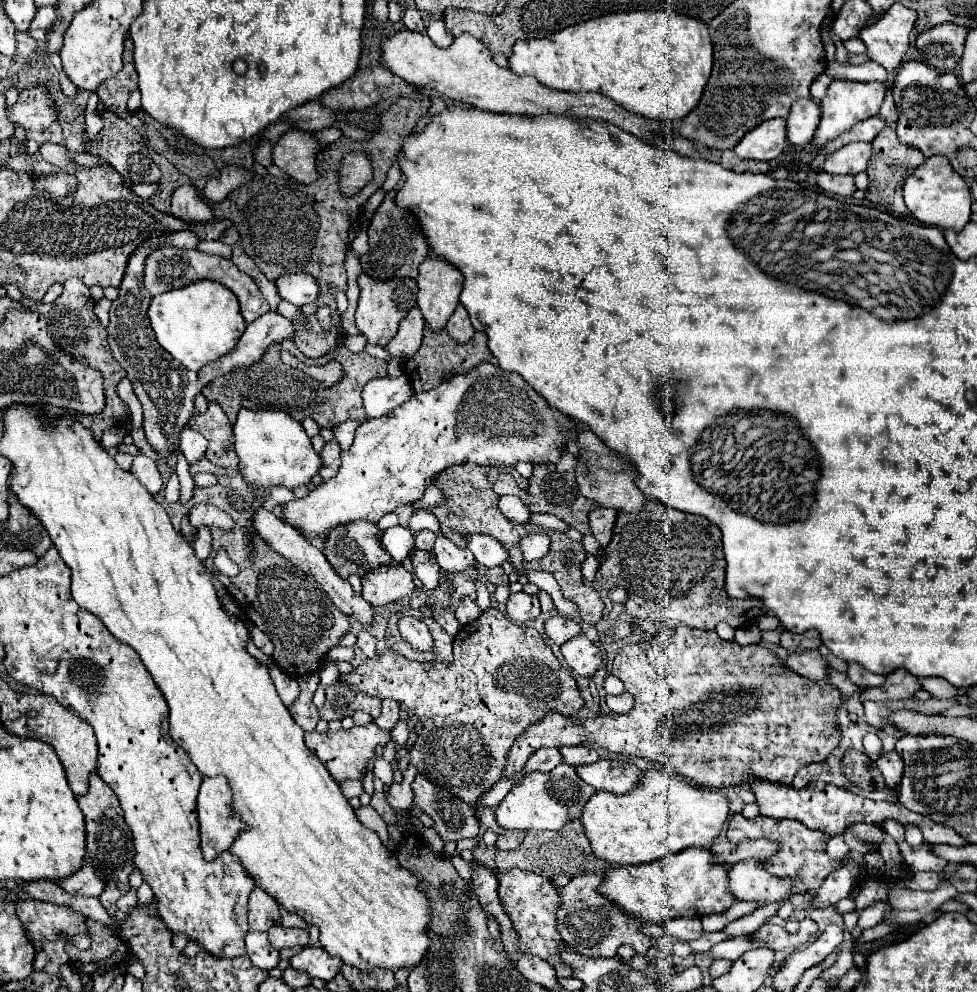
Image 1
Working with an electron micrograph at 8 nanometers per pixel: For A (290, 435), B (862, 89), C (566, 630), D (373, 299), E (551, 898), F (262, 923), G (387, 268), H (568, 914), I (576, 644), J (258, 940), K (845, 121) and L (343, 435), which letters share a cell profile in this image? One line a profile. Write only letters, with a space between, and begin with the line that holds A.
A
B K
C
D
E
F
G
H
I
J
L

